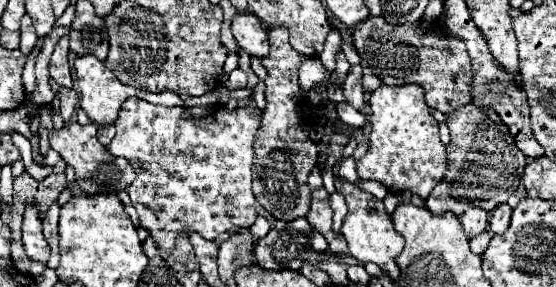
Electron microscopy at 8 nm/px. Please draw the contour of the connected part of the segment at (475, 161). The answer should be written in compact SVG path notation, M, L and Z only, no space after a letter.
M466 104L446 114L446 124L450 128L450 144L446 148L448 172L442 178L442 182L452 188L450 190L434 188L430 196L434 198L450 196L456 200L468 200L472 204L478 204L488 212L494 210L498 204L506 202L520 188L526 156L518 150L512 134L508 132L506 126L502 126L502 120L494 110L480 110L476 104Z

